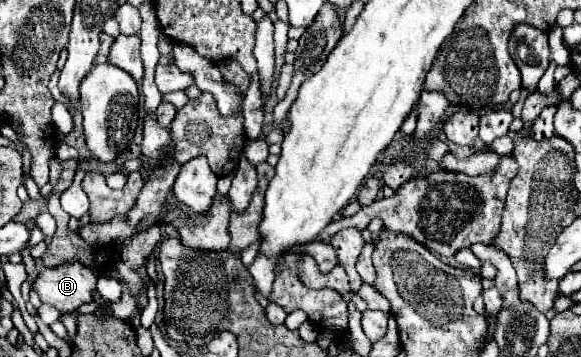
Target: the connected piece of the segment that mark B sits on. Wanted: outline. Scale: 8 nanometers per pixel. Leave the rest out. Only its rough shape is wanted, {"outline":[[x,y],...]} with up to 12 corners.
{"outline":[[82,264],[46,268],[32,290],[60,312],[92,302],[96,274]]}

